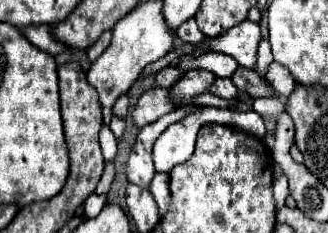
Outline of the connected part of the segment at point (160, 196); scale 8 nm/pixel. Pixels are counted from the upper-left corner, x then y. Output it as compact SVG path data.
M157 172L151 182L150 192L158 205L160 215L163 216L171 200L169 192L169 175Z

